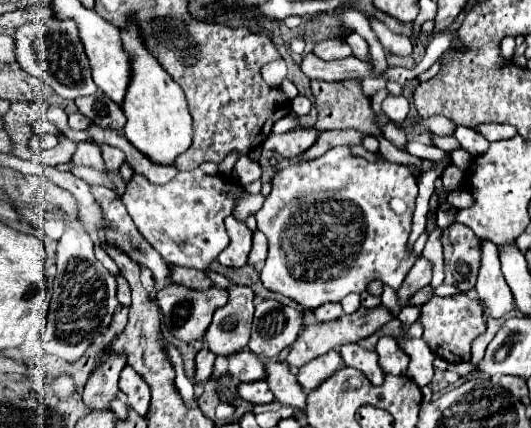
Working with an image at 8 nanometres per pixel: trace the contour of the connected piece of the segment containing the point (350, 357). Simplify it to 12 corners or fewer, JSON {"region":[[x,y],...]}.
{"region":[[357,343],[341,347],[345,365],[381,385],[385,373],[377,353]]}

